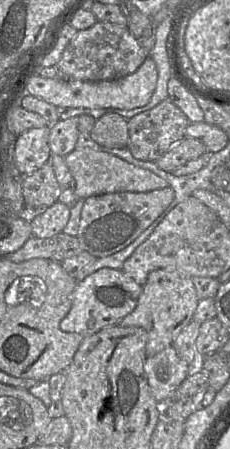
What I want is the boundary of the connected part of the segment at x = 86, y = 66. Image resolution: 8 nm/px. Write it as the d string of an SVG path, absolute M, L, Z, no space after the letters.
M97 21L91 27L77 31L55 67L57 77L64 80L115 80L134 73L147 57L146 51L127 27Z

